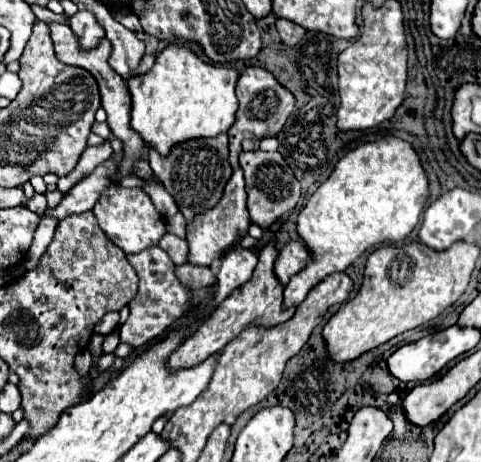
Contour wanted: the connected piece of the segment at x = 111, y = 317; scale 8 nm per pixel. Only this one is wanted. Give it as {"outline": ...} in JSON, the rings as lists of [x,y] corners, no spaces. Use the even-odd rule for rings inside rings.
{"outline":[[[110,312],[110,314],[106,314],[98,324],[96,324],[96,328],[94,328],[94,334],[102,334],[102,336],[108,336],[112,330],[114,330],[114,326],[118,324],[118,320],[120,320],[120,314],[118,312]]]}

